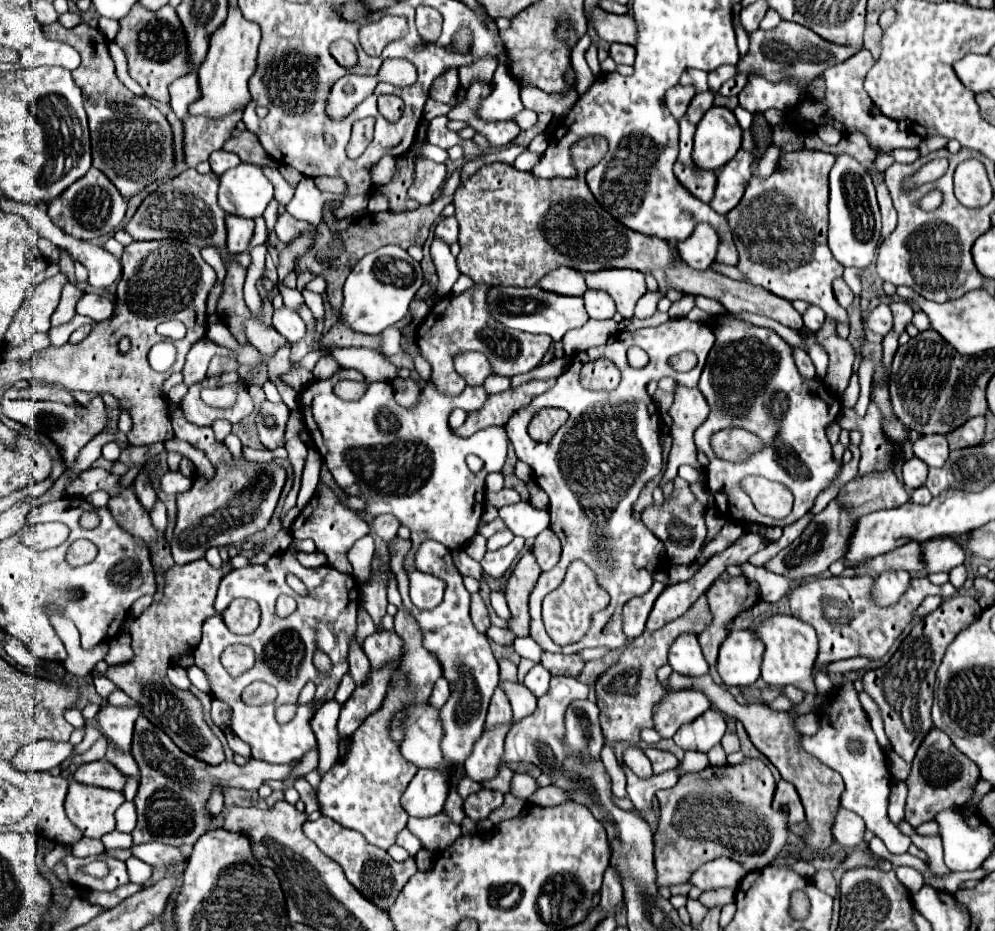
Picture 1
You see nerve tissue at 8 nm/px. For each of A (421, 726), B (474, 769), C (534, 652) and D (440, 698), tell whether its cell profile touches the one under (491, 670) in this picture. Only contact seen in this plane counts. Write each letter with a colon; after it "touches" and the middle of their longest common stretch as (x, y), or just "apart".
A: touches (442, 737)
B: touches (472, 747)
C: apart
D: touches (449, 691)

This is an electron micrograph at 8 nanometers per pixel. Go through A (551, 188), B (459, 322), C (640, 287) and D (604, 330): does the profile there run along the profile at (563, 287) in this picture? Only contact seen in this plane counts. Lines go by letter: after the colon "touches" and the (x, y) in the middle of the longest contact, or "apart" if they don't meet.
A: touches (560, 267)
B: apart
C: touches (585, 282)
D: apart

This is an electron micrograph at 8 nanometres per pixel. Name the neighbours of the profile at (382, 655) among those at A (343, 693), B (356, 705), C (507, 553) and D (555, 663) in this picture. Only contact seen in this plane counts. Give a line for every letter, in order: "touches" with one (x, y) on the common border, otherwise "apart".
A: apart
B: touches (381, 667)
C: apart
D: apart

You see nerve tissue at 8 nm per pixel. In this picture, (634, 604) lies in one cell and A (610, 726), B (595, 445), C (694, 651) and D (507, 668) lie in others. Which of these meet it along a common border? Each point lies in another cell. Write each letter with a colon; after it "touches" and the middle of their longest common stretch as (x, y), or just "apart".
A: touches (638, 636)
B: touches (623, 607)
C: apart
D: apart

